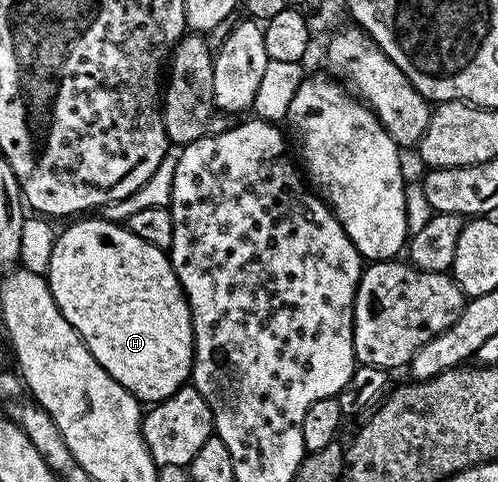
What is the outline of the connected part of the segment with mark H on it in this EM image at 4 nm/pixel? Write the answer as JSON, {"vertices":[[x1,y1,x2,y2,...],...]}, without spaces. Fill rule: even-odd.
{"vertices":[[87,215,82,219,72,220,68,225,71,226,64,233,62,230,56,236,53,255,49,259,49,267,45,274,47,285,51,288,57,307,65,315,65,319,69,319,71,326,79,332,81,339,89,347,93,359,97,359,97,363,105,367,107,374,117,379,117,383,121,383,121,387,128,389,138,401,158,403,164,401,166,397,171,397,191,380,191,368,195,365,195,336,193,335,191,308,187,302,187,296,183,293,181,283,177,279,175,269,171,266,170,256,164,250,153,247,153,243,145,243,145,239,133,235,133,231,129,231,126,224,106,220,99,215]]}

